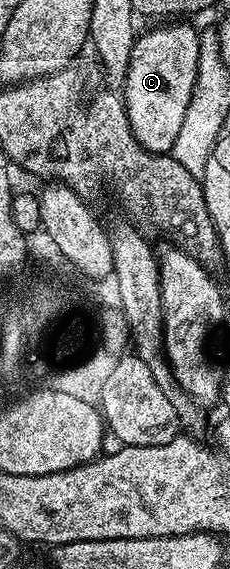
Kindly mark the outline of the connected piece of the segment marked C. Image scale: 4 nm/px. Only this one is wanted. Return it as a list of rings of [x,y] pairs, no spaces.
[[[165,23],[156,24],[156,25],[159,25],[156,27],[156,29],[151,29],[148,31],[148,33],[140,32],[138,34],[138,36],[136,36],[135,46],[133,47],[133,51],[131,52],[131,58],[129,59],[129,71],[127,72],[127,82],[123,84],[123,88],[121,90],[121,100],[122,100],[123,104],[127,106],[127,126],[129,126],[129,128],[131,128],[131,133],[137,139],[137,143],[139,144],[139,147],[141,149],[147,150],[147,152],[152,155],[170,154],[171,148],[173,147],[173,143],[177,143],[177,134],[181,131],[181,123],[185,119],[185,110],[187,110],[187,108],[189,108],[189,99],[193,95],[193,87],[195,86],[195,80],[197,79],[197,63],[199,62],[199,39],[201,36],[200,30],[198,30],[198,31],[195,30],[194,27],[191,25],[161,25],[161,24],[165,24]]]

